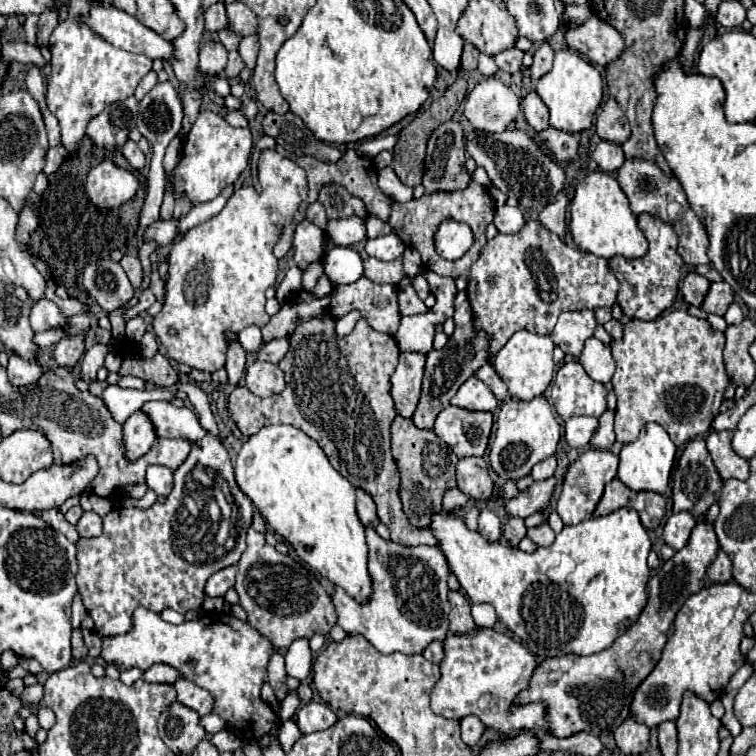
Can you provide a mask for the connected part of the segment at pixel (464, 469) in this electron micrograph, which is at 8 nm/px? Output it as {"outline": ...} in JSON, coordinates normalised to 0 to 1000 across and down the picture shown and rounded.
{"outline":[[[638,604],[608,607],[603,615],[606,647],[630,665],[643,665],[653,655],[653,636],[646,628],[643,610]]]}

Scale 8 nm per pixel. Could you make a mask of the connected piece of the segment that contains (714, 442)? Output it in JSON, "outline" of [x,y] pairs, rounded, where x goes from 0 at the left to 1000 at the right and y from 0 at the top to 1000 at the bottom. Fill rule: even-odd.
{"outline":[[[939,570],[939,575],[934,578],[934,589],[937,589],[937,599],[950,620],[950,628],[960,636],[960,634],[989,634],[989,610],[976,604],[968,591],[968,570]]]}

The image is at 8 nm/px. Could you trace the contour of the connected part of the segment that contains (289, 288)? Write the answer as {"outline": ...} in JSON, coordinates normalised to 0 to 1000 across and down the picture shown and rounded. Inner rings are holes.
{"outline":[[[384,353],[378,358],[378,364],[376,364],[368,385],[365,385],[365,393],[368,393],[370,401],[376,401],[384,390],[394,388],[397,382],[399,382],[399,361],[397,361],[394,353]]]}

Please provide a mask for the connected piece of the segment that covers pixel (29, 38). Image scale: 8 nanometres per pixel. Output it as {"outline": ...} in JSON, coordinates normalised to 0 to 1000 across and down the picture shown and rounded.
{"outline":[[[37,20],[32,36],[32,46],[34,46],[34,57],[48,60],[48,41],[50,41],[50,22],[48,20]]]}

